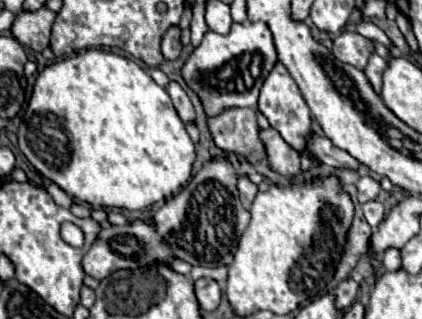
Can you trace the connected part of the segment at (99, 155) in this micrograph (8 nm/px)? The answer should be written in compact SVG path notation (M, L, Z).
M102 49L82 51L74 57L66 57L62 61L56 61L56 63L48 65L44 71L38 73L32 97L28 101L28 107L24 111L24 117L22 117L22 123L20 123L20 129L18 129L18 147L26 155L26 159L42 175L52 179L56 185L60 185L74 199L86 201L92 207L122 207L122 209L128 209L128 211L146 209L148 205L152 205L156 201L164 201L164 199L170 199L172 195L176 195L190 181L192 163L196 159L196 147L194 147L190 135L186 133L186 127L184 127L182 119L178 117L166 89L160 87L158 83L154 83L152 77L140 65L136 65L134 61L130 61L126 57L120 57L116 53L110 53L110 51L102 51Z

